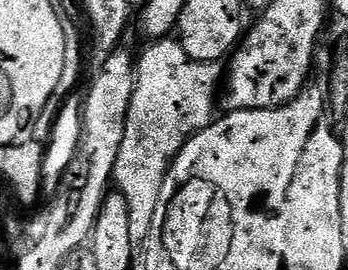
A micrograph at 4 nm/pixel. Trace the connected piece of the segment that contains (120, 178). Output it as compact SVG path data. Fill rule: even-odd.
M155 39L146 45L135 61L134 92L113 170L113 183L126 198L130 240L137 250L148 241L155 209L158 208L158 196L161 195L171 159L180 153L189 138L206 129L214 120L214 94L216 92L217 95L226 72L222 60L194 60L177 39Z

